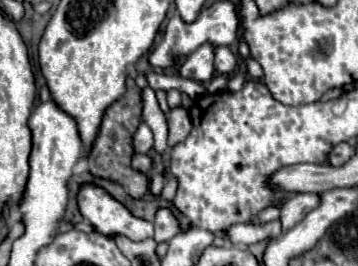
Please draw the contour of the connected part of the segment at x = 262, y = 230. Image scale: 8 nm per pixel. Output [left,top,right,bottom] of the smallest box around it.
[224,221,280,247]

